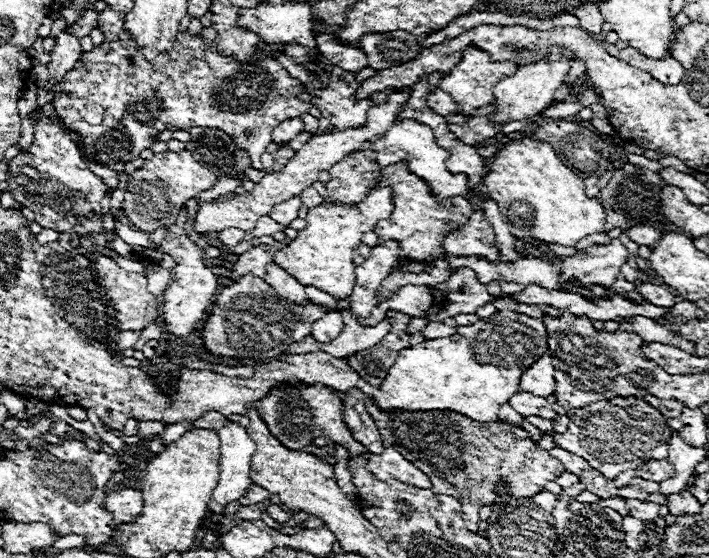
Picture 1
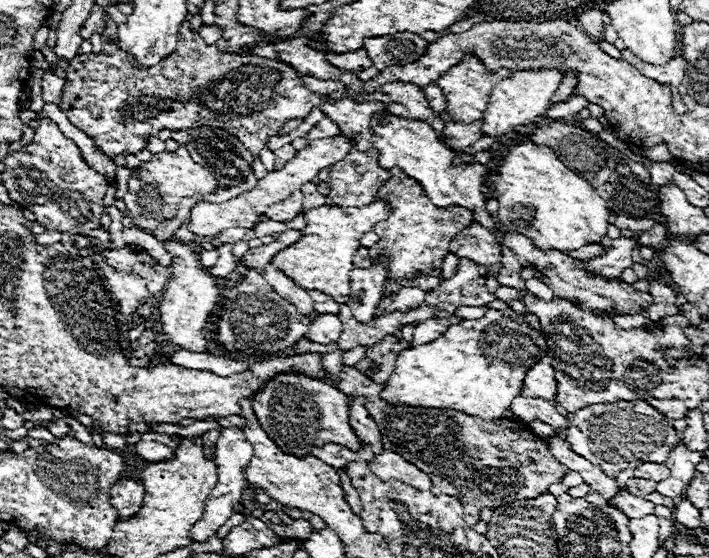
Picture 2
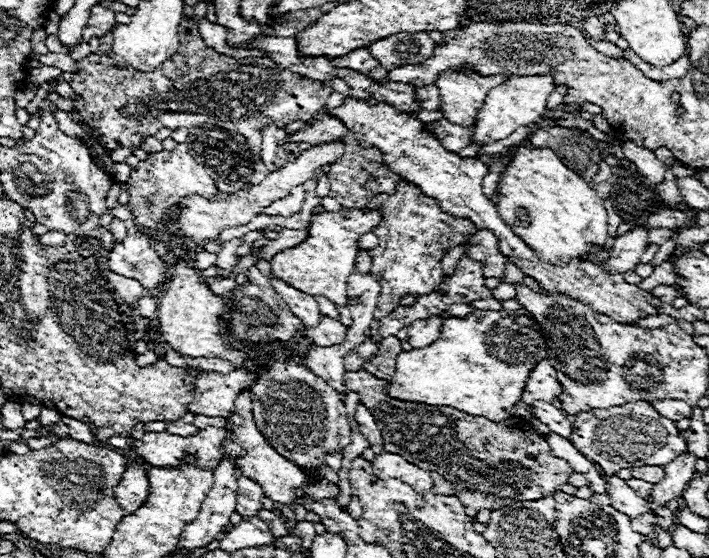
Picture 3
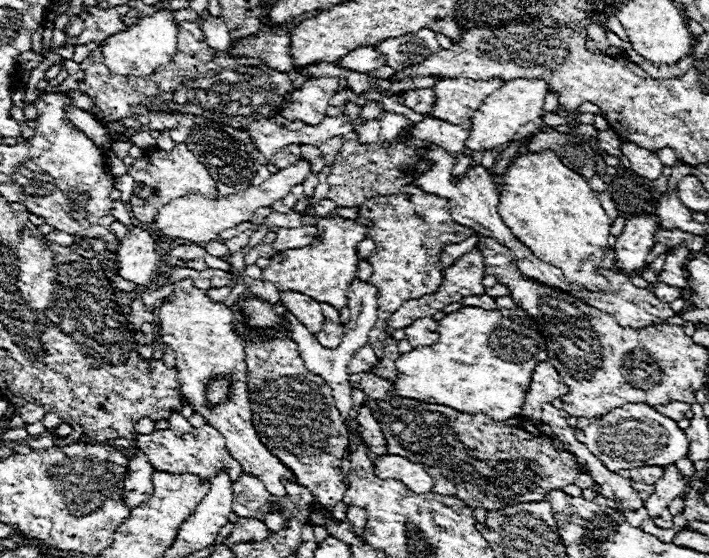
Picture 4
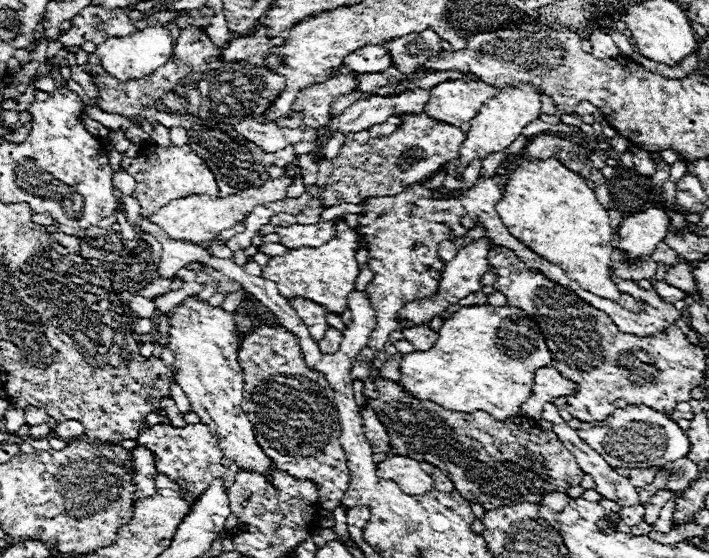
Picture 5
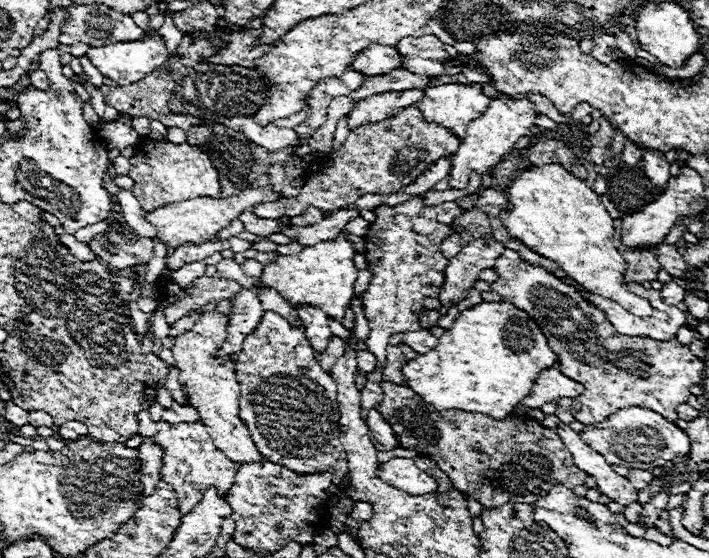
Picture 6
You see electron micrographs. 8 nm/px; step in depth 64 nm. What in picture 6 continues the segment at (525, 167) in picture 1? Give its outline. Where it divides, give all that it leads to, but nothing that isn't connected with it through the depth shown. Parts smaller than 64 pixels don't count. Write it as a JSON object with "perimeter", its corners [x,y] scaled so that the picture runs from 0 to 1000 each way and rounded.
{"perimeter":[[[770,294],[764,301],[748,301],[739,305],[728,323],[722,323],[717,337],[717,358],[725,366],[722,380],[708,384],[708,401],[714,401],[714,412],[722,423],[731,423],[736,437],[742,437],[748,448],[759,452],[762,459],[770,459],[773,466],[781,466],[804,498],[810,498],[815,509],[821,509],[827,520],[846,527],[858,538],[866,538],[894,566],[920,566],[922,552],[914,538],[891,527],[883,516],[883,462],[872,452],[866,441],[866,394],[855,380],[855,373],[846,366],[843,348],[829,337],[829,330],[812,315],[807,315],[801,305],[795,305],[787,294]]]}

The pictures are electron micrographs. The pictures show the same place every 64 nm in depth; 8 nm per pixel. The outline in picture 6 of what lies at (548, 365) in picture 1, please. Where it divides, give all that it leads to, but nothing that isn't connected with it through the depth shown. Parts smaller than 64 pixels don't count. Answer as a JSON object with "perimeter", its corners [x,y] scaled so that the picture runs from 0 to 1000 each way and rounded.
{"perimeter":[[[770,659],[759,670],[748,706],[736,717],[736,728],[764,731],[770,720],[784,720],[787,713],[812,713],[824,703],[824,692],[804,681],[784,659]]]}

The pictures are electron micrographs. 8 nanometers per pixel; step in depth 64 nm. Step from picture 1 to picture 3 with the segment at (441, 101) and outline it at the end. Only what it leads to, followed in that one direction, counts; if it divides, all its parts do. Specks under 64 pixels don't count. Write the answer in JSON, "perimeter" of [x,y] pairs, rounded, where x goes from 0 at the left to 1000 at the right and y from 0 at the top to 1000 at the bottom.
{"perimeter":[[[615,154],[587,158],[587,179],[592,183],[595,197],[618,197],[621,194],[621,168]]]}

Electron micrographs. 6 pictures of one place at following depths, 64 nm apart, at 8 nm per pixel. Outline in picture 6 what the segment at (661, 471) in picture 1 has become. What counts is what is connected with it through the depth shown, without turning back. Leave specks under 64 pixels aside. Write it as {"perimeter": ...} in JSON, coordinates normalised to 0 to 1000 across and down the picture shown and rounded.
{"perimeter":[[[889,842],[883,860],[897,875],[897,878],[906,878],[911,875],[917,864],[920,864],[920,849],[914,842]]]}

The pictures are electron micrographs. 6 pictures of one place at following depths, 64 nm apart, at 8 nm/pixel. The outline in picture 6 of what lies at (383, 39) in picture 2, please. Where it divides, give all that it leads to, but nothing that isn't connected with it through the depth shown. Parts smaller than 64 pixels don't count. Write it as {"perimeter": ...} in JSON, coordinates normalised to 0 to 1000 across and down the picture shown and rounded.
{"perimeter":[[[609,61],[592,68],[575,65],[564,72],[559,86],[573,111],[570,122],[592,136],[646,133],[654,125],[654,118],[635,111],[635,97],[626,90],[626,75],[621,75]]]}

